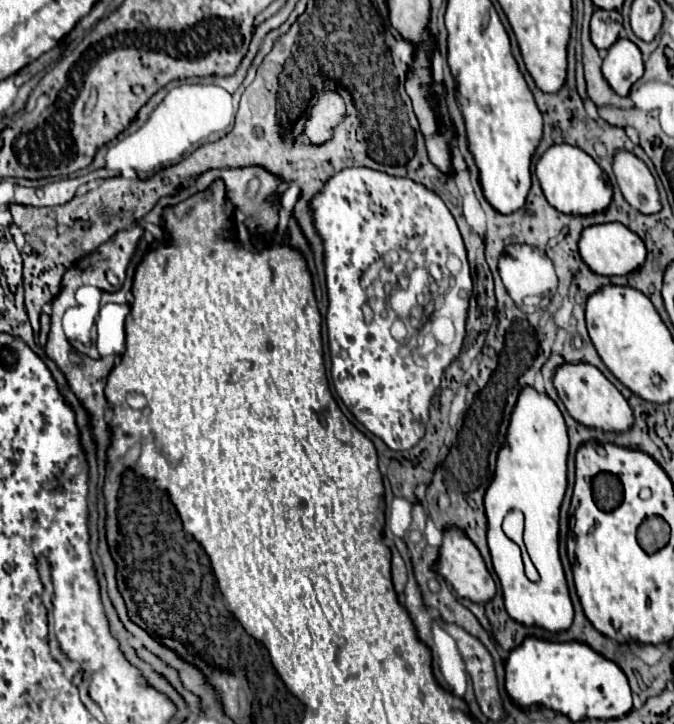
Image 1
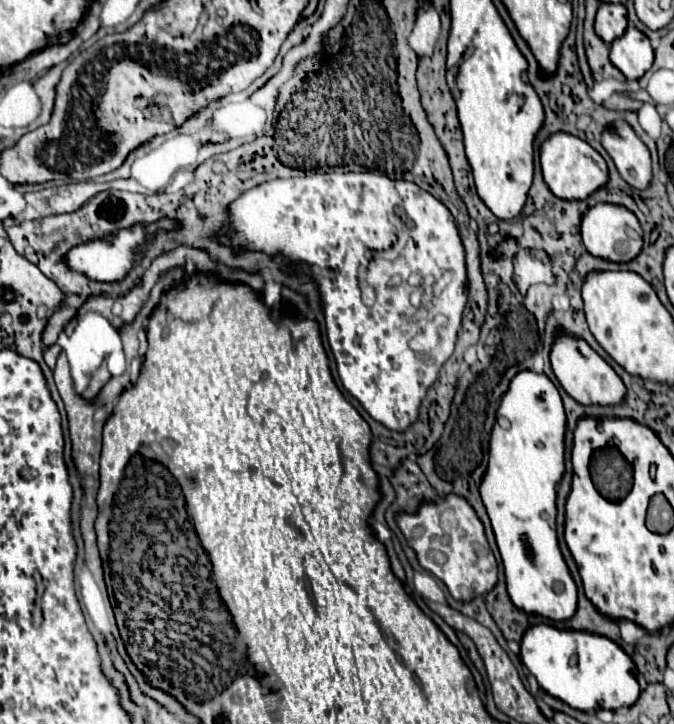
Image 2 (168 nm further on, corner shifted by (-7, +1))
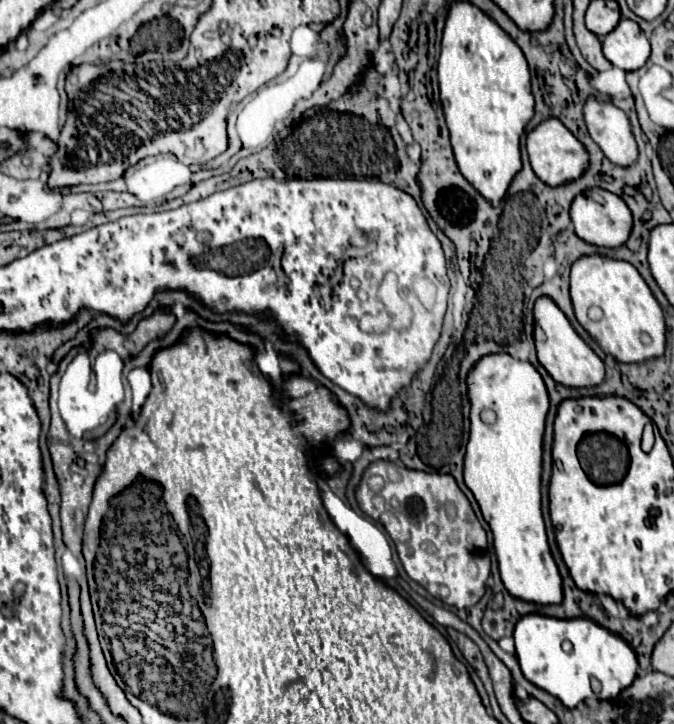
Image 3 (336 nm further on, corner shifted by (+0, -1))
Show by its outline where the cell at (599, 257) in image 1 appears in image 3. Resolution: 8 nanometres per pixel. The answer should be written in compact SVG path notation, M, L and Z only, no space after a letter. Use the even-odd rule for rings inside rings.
M590 188L582 194L578 194L570 206L570 218L572 218L576 234L582 240L596 244L596 246L618 248L628 240L630 230L632 230L632 214L628 210L626 202L620 196L616 196L608 190L602 190L602 188Z

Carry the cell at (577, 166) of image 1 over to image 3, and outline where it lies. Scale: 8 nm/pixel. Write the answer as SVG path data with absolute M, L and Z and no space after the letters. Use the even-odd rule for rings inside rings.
M548 118L540 122L528 136L526 136L526 150L530 156L532 170L540 180L548 186L560 186L564 182L576 180L584 174L588 166L588 152L586 148L574 138L574 134L556 118Z

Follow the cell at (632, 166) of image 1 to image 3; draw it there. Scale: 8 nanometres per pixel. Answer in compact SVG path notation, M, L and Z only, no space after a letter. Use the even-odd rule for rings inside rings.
M590 96L584 102L584 120L592 140L602 148L606 158L618 166L630 166L638 158L628 116L612 102L600 102Z

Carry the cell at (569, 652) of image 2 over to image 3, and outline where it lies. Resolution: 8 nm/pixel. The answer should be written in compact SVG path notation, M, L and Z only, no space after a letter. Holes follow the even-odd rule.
M526 614L514 628L516 658L524 676L558 698L566 708L576 708L584 698L608 700L632 684L638 670L632 646L594 620L560 620L542 614Z

